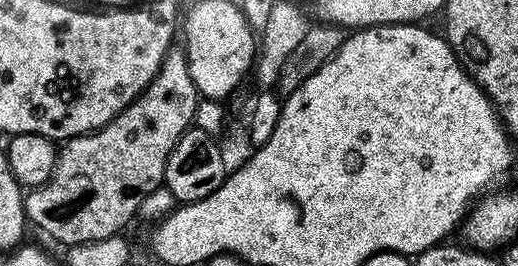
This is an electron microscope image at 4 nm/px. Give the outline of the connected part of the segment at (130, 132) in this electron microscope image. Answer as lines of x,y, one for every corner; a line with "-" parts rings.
183,48
168,50
159,71
150,84
101,129
71,137
59,146
56,166
50,179
44,185
35,186
25,196
24,215
48,237
61,241
64,247
90,243
98,239
115,237
120,228
133,216
137,216
142,199
150,192
164,185
166,159
174,151
176,140
193,124
198,94
194,79
190,79
190,67

